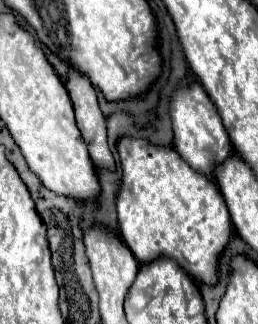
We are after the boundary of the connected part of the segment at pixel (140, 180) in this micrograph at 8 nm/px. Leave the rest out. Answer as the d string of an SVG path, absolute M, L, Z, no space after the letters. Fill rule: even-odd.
M124 136L118 140L122 162L122 184L116 198L120 236L138 262L152 262L160 256L176 260L194 280L214 286L218 280L218 256L232 236L232 222L220 190L196 174L174 148L152 146L142 138Z

